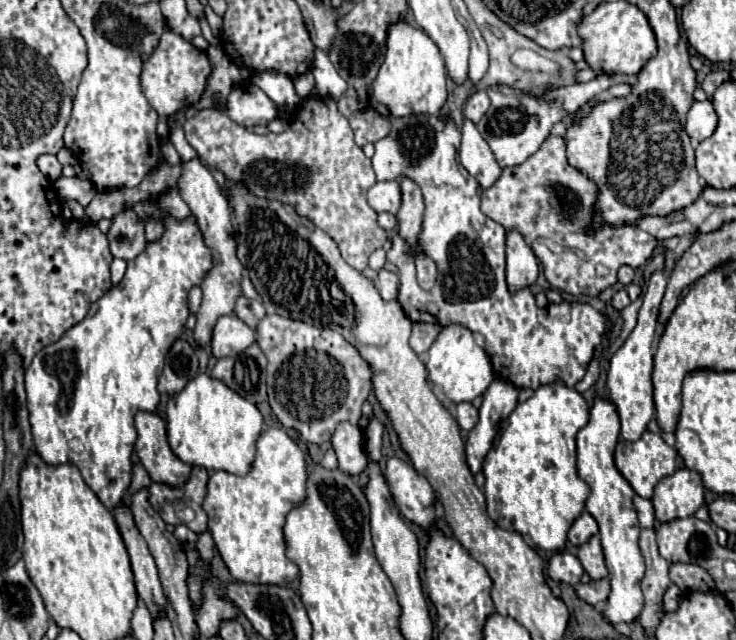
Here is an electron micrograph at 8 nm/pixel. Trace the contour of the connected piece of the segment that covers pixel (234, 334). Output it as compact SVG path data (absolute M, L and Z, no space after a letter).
M234 314L220 316L212 332L212 354L226 358L240 354L256 340L256 332Z

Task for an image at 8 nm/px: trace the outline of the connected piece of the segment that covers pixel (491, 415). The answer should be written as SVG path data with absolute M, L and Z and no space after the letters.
M494 380L486 390L484 402L480 406L480 420L468 432L466 440L466 458L474 474L482 470L482 462L490 452L502 422L510 416L510 410L514 410L516 404L518 404L518 390L510 382Z

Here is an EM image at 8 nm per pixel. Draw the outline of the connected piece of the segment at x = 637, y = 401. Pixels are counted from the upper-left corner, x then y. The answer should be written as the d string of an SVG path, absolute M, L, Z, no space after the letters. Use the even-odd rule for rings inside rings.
M666 252L666 268L664 272L654 272L646 292L644 292L644 304L638 312L638 324L626 338L626 342L618 348L618 352L610 358L610 368L608 368L608 398L616 404L622 430L620 436L624 440L638 440L642 432L646 430L650 418L654 416L654 398L652 398L652 356L654 356L654 340L656 340L656 322L658 322L658 312L660 312L660 302L666 290L666 276L674 268L674 256L672 252ZM652 342L652 348L650 348Z

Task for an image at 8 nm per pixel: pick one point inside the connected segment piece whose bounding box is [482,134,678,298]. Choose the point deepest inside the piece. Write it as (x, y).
(551, 204)

